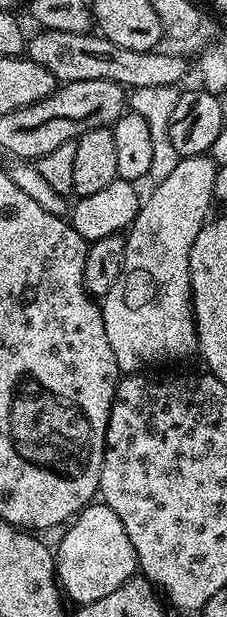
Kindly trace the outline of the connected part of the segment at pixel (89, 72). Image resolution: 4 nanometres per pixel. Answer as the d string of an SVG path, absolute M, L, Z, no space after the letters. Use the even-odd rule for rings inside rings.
M45 29L37 32L39 35L30 35L24 48L25 54L36 65L44 65L52 73L59 83L71 83L72 81L100 81L107 79L127 89L143 87L144 85L172 85L178 87L181 79L186 75L186 59L182 55L169 55L163 49L152 51L133 51L132 49L120 49L120 45L112 45L112 41L102 38L98 33L64 33L63 31L48 31Z

